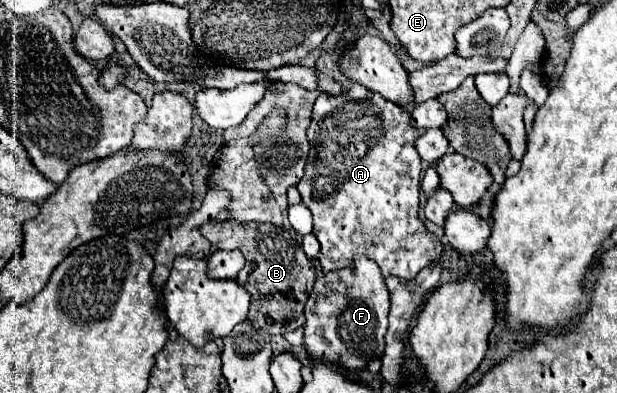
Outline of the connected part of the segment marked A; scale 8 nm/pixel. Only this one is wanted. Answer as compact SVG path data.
M350 26L346 28L342 34L340 34L340 46L336 46L336 50L332 52L324 52L318 60L316 60L316 70L320 74L328 74L336 84L342 86L342 94L338 96L326 96L326 94L320 94L314 102L314 114L312 114L312 122L310 122L310 128L308 128L308 142L310 142L310 154L308 154L308 162L306 162L306 168L304 168L304 176L302 180L298 182L298 190L302 194L302 202L310 208L312 212L312 218L314 218L314 236L320 240L322 248L320 248L320 254L318 254L318 260L320 260L320 266L322 266L322 272L330 272L330 270L338 270L338 268L346 268L346 264L352 260L354 254L364 254L368 258L372 258L380 270L382 270L382 276L398 276L398 278L404 278L404 280L412 280L420 270L424 270L426 266L430 266L434 260L440 258L442 250L444 250L444 244L442 240L428 232L428 228L424 226L424 222L420 220L418 216L418 210L420 210L420 170L422 170L422 160L418 156L418 152L414 152L414 140L418 140L418 136L421 136L425 130L416 129L410 125L410 112L406 108L400 108L398 104L394 102L388 102L386 98L374 94L372 90L368 90L366 86L350 80L344 72L342 72L342 66L340 66L340 60L344 56L344 52L348 52L348 48L352 48L352 40L356 38L358 34L358 26Z

